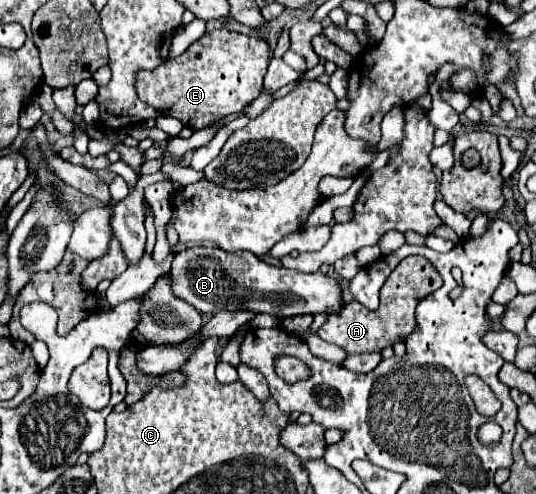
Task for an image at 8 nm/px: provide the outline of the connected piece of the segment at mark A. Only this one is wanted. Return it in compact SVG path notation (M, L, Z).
M410 255L404 258L386 279L380 293L380 307L376 311L366 309L358 301L344 303L340 311L328 317L328 321L320 327L318 335L322 335L324 341L342 347L348 355L376 353L384 347L392 347L398 341L404 343L406 337L416 329L414 313L417 303L442 285L442 278L426 258Z

